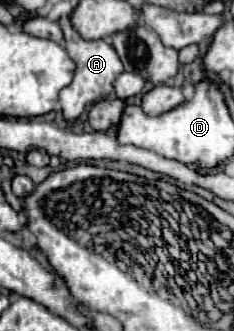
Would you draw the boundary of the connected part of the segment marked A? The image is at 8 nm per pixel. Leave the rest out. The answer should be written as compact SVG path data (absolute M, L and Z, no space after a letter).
M60 18L58 24L62 26L64 32L64 40L66 40L66 52L70 54L72 62L76 64L76 72L74 72L74 80L60 90L60 108L64 110L66 120L76 120L86 106L90 106L90 102L96 102L98 98L110 94L114 88L114 80L118 74L124 72L124 66L118 58L118 52L114 50L114 46L108 40L84 40L74 26L70 24L68 18Z

